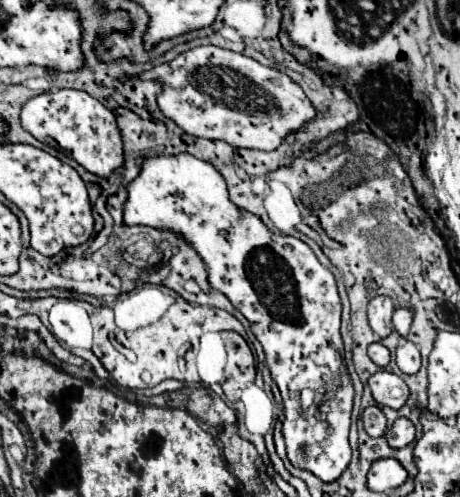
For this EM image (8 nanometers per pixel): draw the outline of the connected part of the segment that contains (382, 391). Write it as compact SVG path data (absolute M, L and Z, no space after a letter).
M378 371L368 379L368 387L378 405L400 409L408 399L408 385L390 371Z

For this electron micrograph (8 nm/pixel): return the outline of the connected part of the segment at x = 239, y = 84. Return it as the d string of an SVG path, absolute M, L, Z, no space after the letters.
M202 45L190 51L180 53L170 63L152 67L150 71L138 73L142 81L158 81L162 85L162 93L158 95L160 111L172 119L180 129L194 137L206 139L222 139L234 147L248 147L248 149L276 149L288 133L300 131L308 121L316 117L316 109L306 99L304 91L286 75L272 67L264 67L258 61L220 49L216 45Z

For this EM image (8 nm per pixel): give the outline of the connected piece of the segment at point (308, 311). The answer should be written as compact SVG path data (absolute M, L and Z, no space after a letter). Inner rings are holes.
M190 153L160 155L146 159L146 169L140 169L138 177L128 189L124 203L124 225L146 225L160 231L172 231L180 235L206 263L208 283L212 289L224 293L230 303L250 321L252 333L260 341L266 353L266 365L276 381L284 401L284 439L288 459L294 467L312 471L322 481L336 481L350 463L350 413L354 387L344 363L344 345L340 337L340 295L334 275L316 259L314 251L296 237L272 233L260 217L236 207L228 199L228 187L218 169ZM302 389L314 389L312 409L302 413L300 393Z

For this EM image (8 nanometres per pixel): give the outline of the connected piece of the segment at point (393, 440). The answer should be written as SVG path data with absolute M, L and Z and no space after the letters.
M400 417L396 419L396 423L392 425L390 429L390 435L388 435L388 445L392 449L400 449L400 447L406 447L414 441L416 437L416 431L414 431L414 425L406 419L406 417Z

